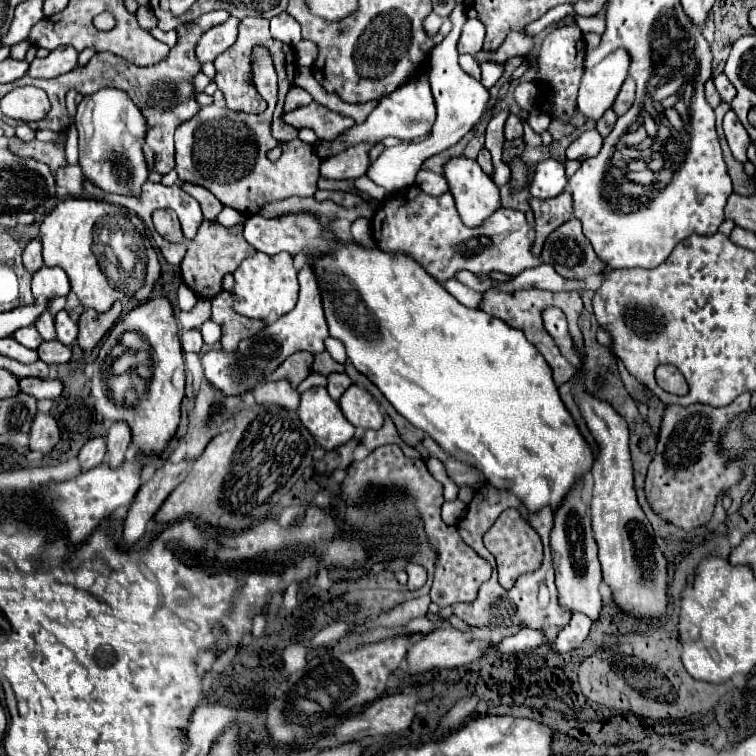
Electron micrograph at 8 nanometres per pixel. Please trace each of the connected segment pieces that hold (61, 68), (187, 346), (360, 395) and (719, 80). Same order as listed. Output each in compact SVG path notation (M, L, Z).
M71 46L53 50L47 58L35 58L29 64L27 74L31 78L57 78L61 74L71 72L77 66L77 50Z
M187 330L181 334L181 346L185 352L201 352L203 340L201 340L201 332L199 330Z
M355 384L343 392L343 396L339 398L339 406L341 406L345 418L355 428L379 430L383 426L383 414L379 410L379 404L371 398L371 394L367 390L357 388Z
M719 74L719 76L715 76L715 88L717 88L717 92L719 92L719 96L721 96L721 102L725 102L725 104L729 104L733 98L735 98L735 94L737 94L737 90L735 90L735 86L727 80L727 76L725 74Z

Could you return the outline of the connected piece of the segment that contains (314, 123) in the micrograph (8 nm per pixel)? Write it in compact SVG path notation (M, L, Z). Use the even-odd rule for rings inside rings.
M311 102L307 106L301 106L293 112L287 112L281 116L283 122L295 126L297 130L301 128L311 128L319 140L327 140L327 138L335 138L337 134L341 134L343 130L351 128L355 124L355 120L341 116L337 112L329 112L327 108L319 106L317 102Z

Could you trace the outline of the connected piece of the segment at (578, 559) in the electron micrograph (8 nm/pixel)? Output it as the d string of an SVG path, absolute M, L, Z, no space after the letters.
M579 482L571 494L565 498L561 510L555 512L555 524L551 532L551 554L553 554L553 566L555 566L555 584L559 590L559 606L569 610L571 614L581 612L589 616L593 622L599 620L601 614L601 564L597 560L597 544L593 540L591 532L591 520L589 520L589 508L581 500L581 488Z

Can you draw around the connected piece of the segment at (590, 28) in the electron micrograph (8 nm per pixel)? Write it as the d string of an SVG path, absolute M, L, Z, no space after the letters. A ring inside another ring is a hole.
M573 16L576 20L578 27L583 33L594 32L602 35L605 31L605 19L596 16L592 17L582 17Z

